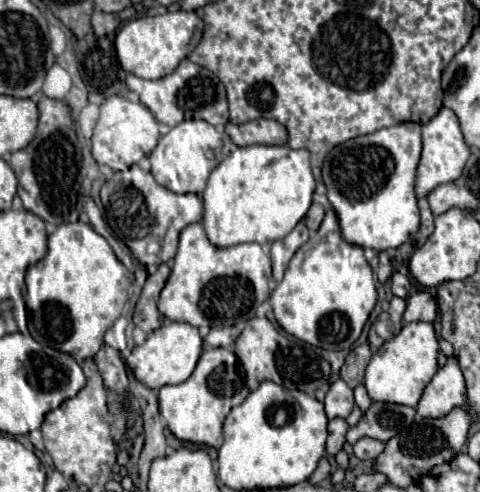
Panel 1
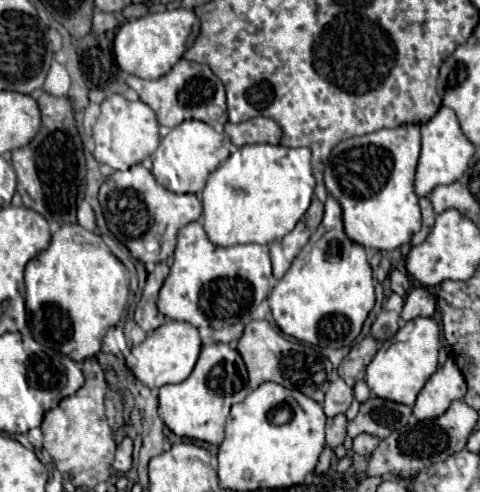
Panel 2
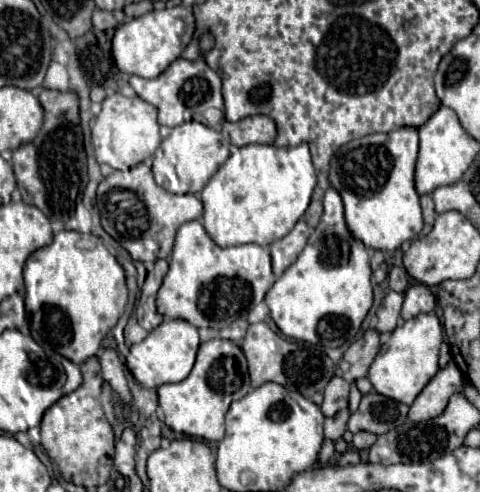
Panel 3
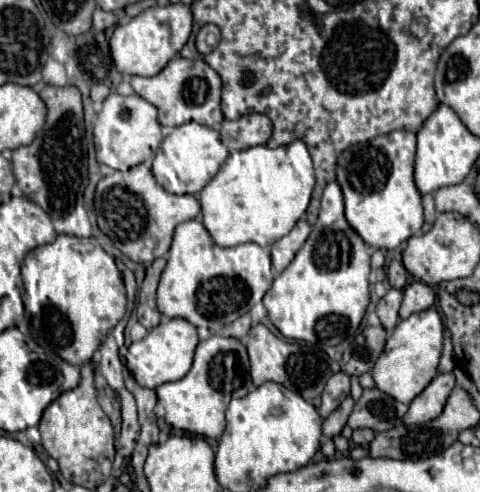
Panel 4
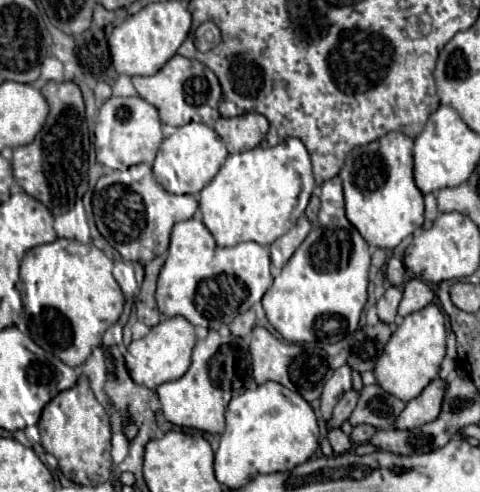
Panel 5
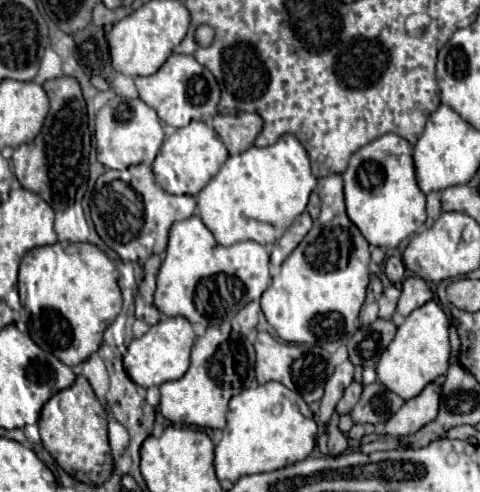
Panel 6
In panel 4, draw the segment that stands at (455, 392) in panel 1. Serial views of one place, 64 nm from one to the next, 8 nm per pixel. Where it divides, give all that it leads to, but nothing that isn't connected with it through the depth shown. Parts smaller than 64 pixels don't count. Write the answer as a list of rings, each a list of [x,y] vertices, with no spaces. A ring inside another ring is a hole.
[[[438,374],[408,406],[408,412],[404,414],[404,424],[426,424],[428,420],[434,420],[440,416],[448,394],[454,388],[454,374]]]

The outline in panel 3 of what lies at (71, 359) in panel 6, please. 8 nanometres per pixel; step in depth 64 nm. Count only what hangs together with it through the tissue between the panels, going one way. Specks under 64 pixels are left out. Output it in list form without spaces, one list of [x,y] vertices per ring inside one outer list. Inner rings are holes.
[[[74,230],[54,234],[52,244],[28,256],[23,280],[32,338],[74,364],[96,356],[102,340],[116,326],[128,302],[124,270],[94,234],[80,234]]]

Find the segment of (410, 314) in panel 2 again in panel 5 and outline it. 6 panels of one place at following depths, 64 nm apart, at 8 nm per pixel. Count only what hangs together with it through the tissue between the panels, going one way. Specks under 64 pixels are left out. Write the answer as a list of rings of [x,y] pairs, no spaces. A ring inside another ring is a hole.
[[[412,278],[404,284],[404,298],[398,306],[398,314],[408,316],[408,314],[428,306],[432,300],[434,300],[434,292],[430,290],[430,286],[426,286],[420,278]]]

